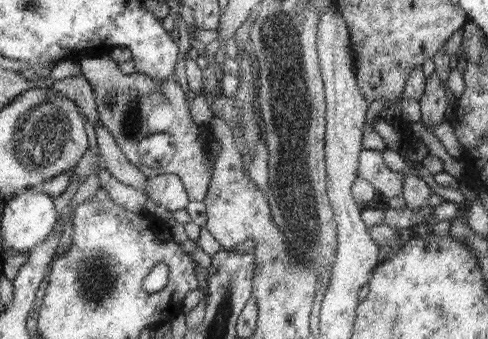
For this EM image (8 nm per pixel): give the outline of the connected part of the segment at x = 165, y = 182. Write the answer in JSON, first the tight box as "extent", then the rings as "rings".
{"extent":[144,175,188,211],"rings":[[[156,175],[147,181],[144,195],[167,211],[186,209],[188,194],[178,175]]]}

